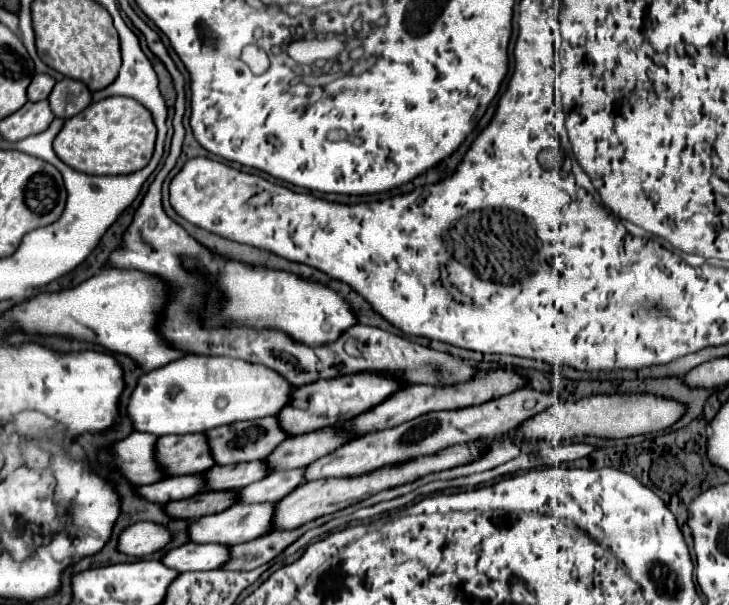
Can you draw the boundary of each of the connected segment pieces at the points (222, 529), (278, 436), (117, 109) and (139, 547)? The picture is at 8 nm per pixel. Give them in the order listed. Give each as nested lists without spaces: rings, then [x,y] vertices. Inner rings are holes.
[[[268,502],[266,504],[248,504],[248,506],[234,504],[234,506],[226,508],[224,512],[192,520],[188,524],[188,540],[196,542],[196,544],[224,544],[224,546],[250,542],[258,536],[268,534],[270,526],[272,526],[272,506],[274,504],[268,504]]]
[[[274,416],[218,426],[218,428],[212,428],[212,430],[204,432],[204,436],[208,440],[210,454],[212,454],[214,462],[220,464],[220,466],[222,464],[240,464],[240,462],[264,460],[286,438],[286,434],[280,430],[280,426],[278,426],[278,422],[276,422]]]
[[[128,96],[92,102],[76,118],[68,118],[54,138],[56,156],[70,168],[88,174],[130,174],[144,168],[154,152],[156,126],[150,110]]]
[[[136,522],[120,532],[116,548],[128,556],[146,556],[158,552],[168,542],[170,534],[164,526],[156,526],[154,522]]]

